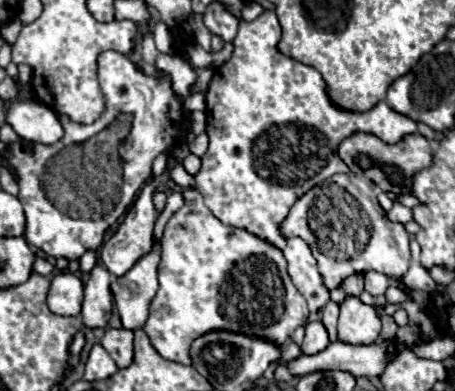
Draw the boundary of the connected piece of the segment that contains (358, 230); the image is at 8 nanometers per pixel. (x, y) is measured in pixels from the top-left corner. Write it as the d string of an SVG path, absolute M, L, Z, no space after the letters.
M318 186L316 198L310 198L306 192L302 198L296 200L294 208L290 208L286 220L282 220L282 236L298 236L310 246L326 288L334 290L342 284L344 278L352 274L364 274L368 270L396 278L404 276L410 266L410 234L406 232L404 224L390 222L388 218L382 220L384 214L376 216L378 222L372 222L372 216L366 216L364 210L354 210L352 206L342 210L338 202L334 204L334 200L338 198L326 194L322 186Z

